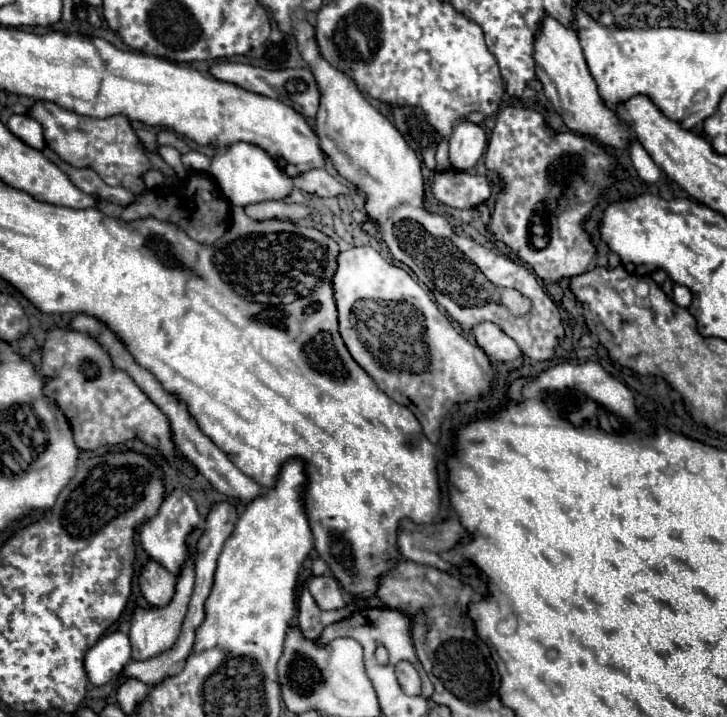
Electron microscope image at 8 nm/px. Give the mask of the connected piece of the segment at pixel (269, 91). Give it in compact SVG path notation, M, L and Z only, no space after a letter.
M216 62L210 66L208 70L214 78L220 78L224 82L232 82L244 90L256 92L256 94L264 94L268 98L276 98L288 106L292 106L294 110L298 110L300 114L304 114L306 118L314 118L318 112L318 102L320 102L320 92L316 86L316 80L312 76L312 72L308 68L298 68L298 70L264 70L264 68L256 68L250 64L232 63L232 62Z

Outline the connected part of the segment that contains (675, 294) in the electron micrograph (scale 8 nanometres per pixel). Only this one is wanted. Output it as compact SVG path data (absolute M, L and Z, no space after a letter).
M676 284L676 286L674 286L674 290L672 290L672 300L674 300L678 306L688 308L688 306L690 306L690 302L692 302L692 294L690 294L690 290L688 290L686 286Z

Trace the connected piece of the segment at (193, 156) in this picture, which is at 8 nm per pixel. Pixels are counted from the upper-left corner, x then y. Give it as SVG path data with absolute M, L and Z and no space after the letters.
M186 152L186 154L182 154L182 164L184 164L184 168L188 172L204 174L208 170L208 166L210 166L210 158L200 154L200 152Z

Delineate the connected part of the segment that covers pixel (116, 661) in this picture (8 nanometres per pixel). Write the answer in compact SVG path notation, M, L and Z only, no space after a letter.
M110 632L102 636L92 650L88 650L84 666L90 682L94 686L102 686L114 680L128 662L130 662L128 634Z

